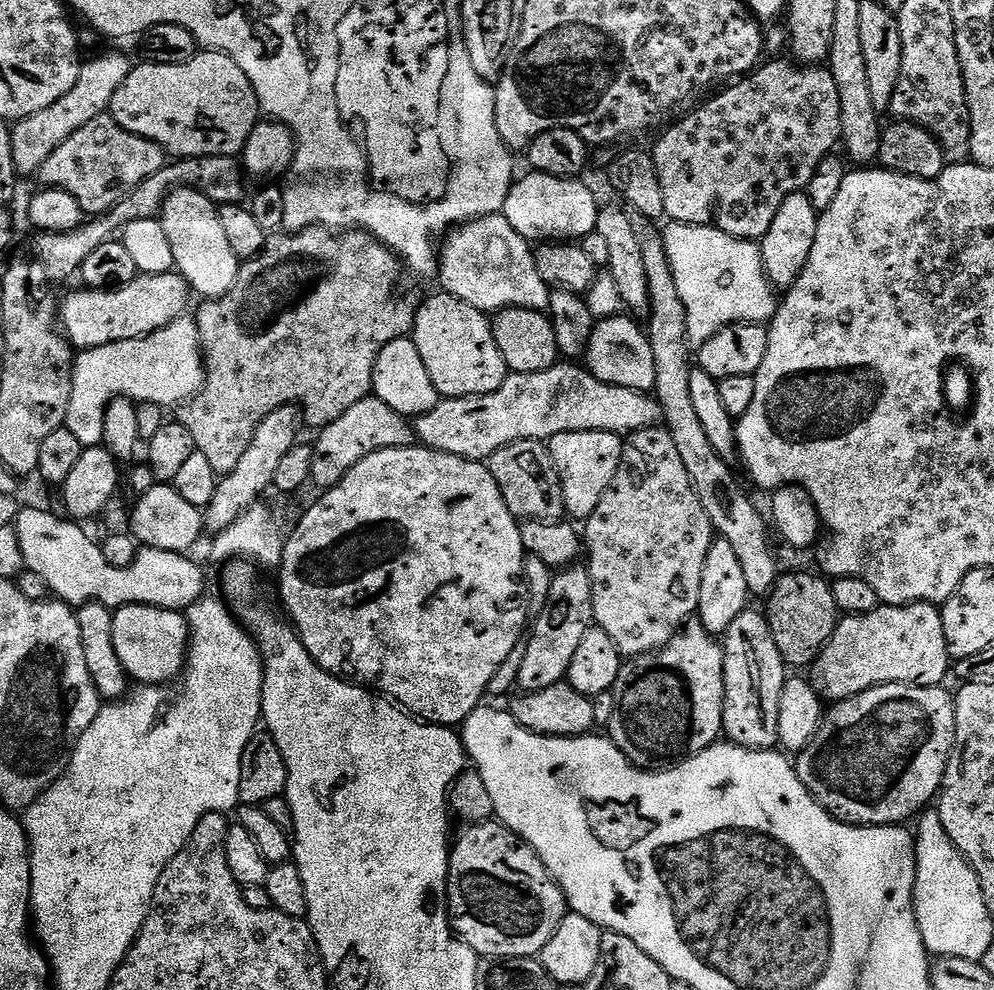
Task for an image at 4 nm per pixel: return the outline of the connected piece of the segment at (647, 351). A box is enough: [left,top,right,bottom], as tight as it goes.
[586,314,655,394]

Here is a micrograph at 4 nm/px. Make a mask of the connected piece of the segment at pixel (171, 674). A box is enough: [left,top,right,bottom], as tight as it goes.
[112,604,190,686]

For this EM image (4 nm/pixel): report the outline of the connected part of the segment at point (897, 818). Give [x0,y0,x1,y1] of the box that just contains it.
[794,684,956,826]

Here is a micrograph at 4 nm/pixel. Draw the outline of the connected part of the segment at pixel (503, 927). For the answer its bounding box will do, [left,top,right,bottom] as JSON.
[448,822,570,958]

